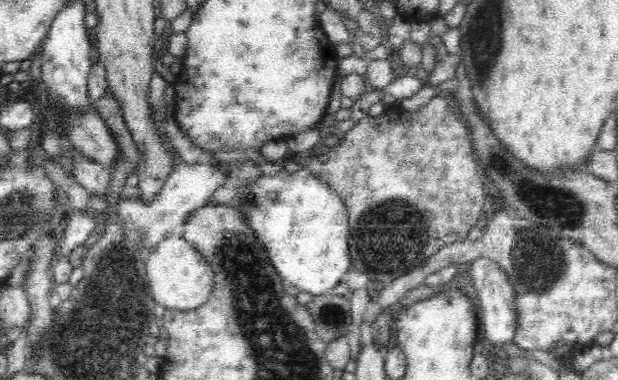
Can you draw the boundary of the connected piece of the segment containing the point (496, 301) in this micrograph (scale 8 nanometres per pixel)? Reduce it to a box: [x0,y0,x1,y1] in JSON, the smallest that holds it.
[470,257,518,349]

